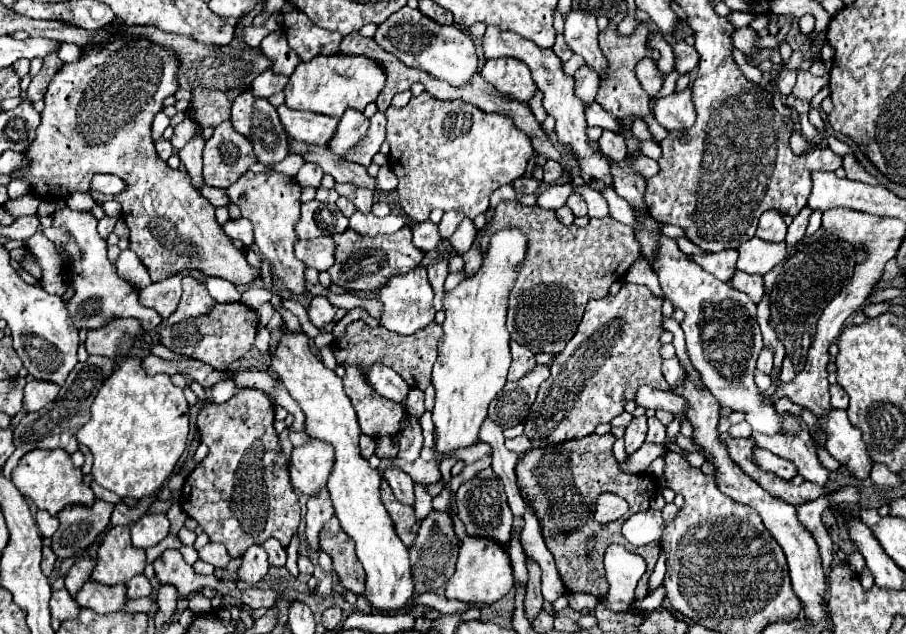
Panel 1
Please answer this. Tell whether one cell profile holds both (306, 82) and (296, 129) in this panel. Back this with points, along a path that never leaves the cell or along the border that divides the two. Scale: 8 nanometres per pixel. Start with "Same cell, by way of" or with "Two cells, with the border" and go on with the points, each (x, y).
Two cells, with the border (284, 104), (287, 105), (289, 109), (312, 111), (313, 113), (318, 113), (324, 116), (339, 118)

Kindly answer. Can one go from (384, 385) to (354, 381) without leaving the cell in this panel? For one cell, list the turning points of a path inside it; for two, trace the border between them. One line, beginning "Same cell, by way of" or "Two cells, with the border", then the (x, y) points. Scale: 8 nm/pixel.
Two cells, with the border (371, 384), (373, 386), (373, 389), (375, 389), (375, 391), (379, 393), (381, 397), (385, 397), (385, 399), (404, 404)

